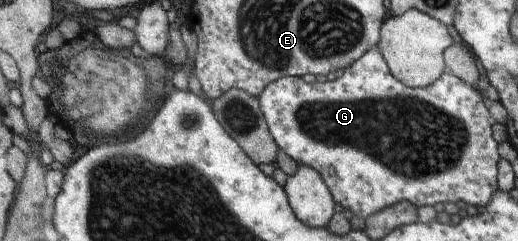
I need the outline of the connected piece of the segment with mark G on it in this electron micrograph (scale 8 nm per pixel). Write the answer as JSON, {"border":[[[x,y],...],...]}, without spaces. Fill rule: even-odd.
{"border":[[[376,47],[368,49],[355,63],[343,70],[343,74],[333,81],[306,83],[300,77],[282,77],[272,81],[264,88],[264,91],[258,95],[260,109],[264,114],[264,120],[267,122],[268,132],[272,140],[276,142],[279,151],[286,153],[299,166],[307,166],[316,171],[327,186],[330,196],[334,203],[341,205],[342,209],[348,209],[352,215],[357,215],[361,219],[369,217],[372,213],[380,209],[392,206],[397,202],[409,202],[416,208],[421,205],[435,205],[435,203],[465,203],[482,208],[490,200],[492,193],[499,190],[497,185],[497,155],[496,143],[491,138],[491,128],[487,119],[489,115],[487,109],[483,106],[483,100],[479,92],[465,85],[460,79],[457,79],[451,72],[444,71],[431,85],[424,88],[408,88],[400,81],[397,81],[388,70],[385,60],[377,51]]]}

